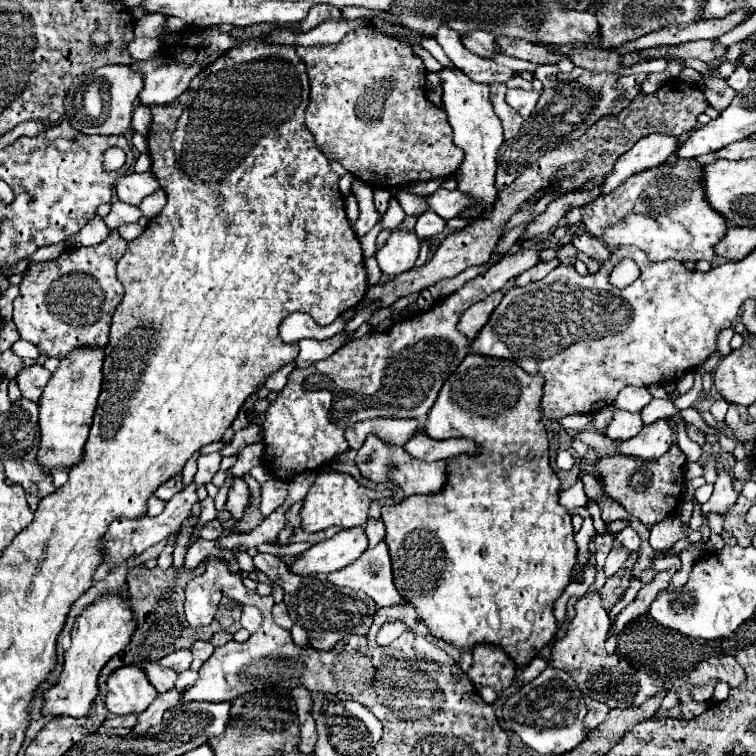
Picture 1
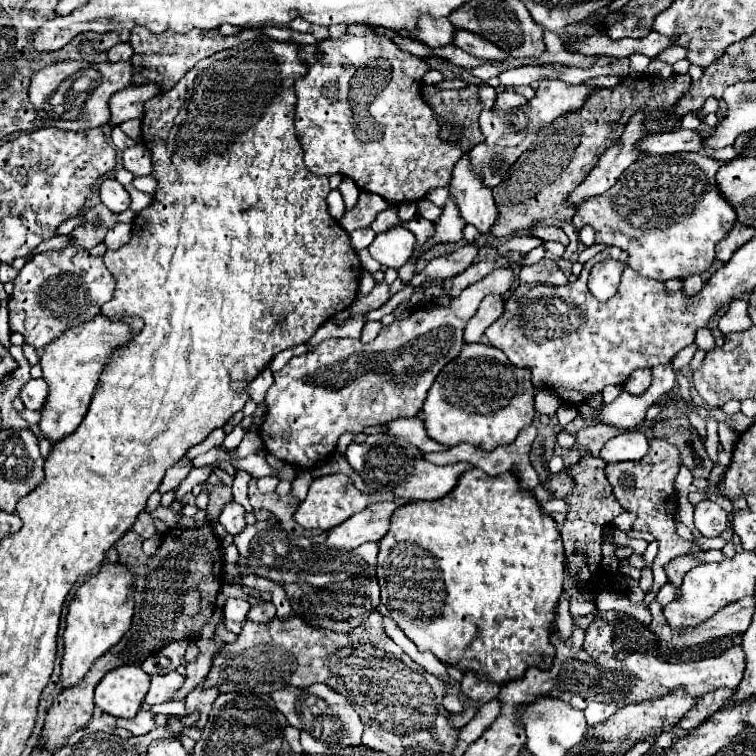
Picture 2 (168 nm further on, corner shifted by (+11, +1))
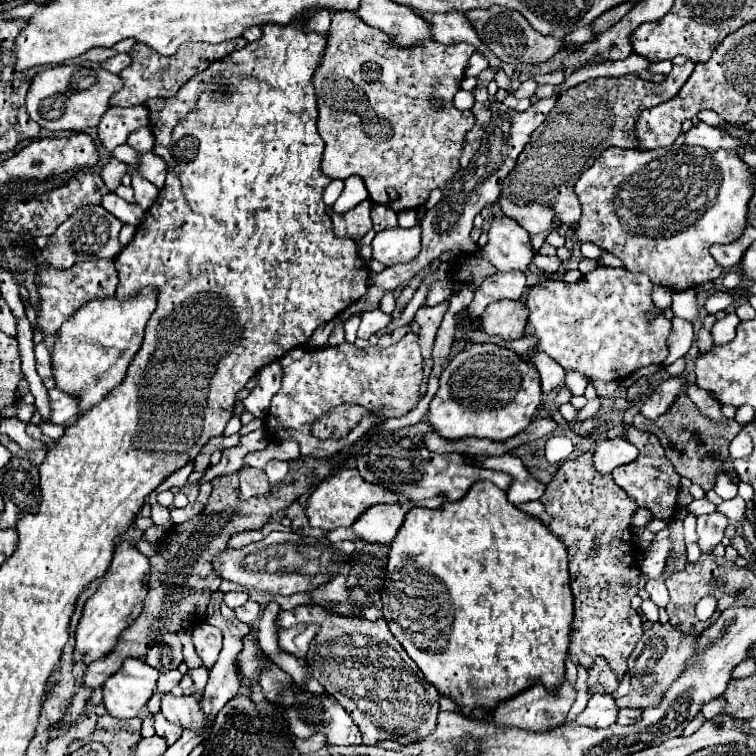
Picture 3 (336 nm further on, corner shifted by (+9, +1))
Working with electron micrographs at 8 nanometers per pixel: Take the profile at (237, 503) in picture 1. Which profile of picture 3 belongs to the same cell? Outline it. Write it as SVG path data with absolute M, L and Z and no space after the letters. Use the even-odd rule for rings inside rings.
M241 531L241 533L235 533L231 539L229 539L229 547L233 549L239 549L239 547L245 547L253 541L261 541L263 539L263 533L261 531Z

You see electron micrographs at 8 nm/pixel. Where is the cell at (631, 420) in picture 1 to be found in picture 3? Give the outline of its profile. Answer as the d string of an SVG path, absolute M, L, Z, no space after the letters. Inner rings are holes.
M683 375L681 377L671 377L667 381L663 381L657 387L657 391L651 397L645 399L645 403L641 405L641 413L647 419L657 419L659 415L663 415L669 409L669 405L675 401L675 397L677 397L679 389L683 387L683 383L685 383Z

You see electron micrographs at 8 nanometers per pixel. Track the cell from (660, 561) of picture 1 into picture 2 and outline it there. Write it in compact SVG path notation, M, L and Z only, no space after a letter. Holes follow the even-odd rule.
M667 583L659 590L655 600L661 604L663 609L667 604L673 601L675 597L675 588L671 585L671 583Z

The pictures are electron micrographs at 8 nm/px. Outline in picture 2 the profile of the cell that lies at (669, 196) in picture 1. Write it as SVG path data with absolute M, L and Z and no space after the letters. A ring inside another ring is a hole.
M669 153L669 155L641 155L635 163L631 163L617 183L605 191L603 195L585 199L579 205L575 219L571 221L575 229L591 225L595 229L595 239L605 245L615 245L623 249L629 259L627 265L637 273L657 279L685 279L689 275L705 273L715 261L715 245L721 241L731 227L735 225L735 209L721 195L715 175L723 163L705 155L705 153Z

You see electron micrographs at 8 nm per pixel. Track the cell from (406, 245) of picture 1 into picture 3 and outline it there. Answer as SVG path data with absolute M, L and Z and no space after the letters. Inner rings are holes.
M415 225L411 229L387 229L379 231L371 243L373 259L383 265L409 263L421 251L421 227Z

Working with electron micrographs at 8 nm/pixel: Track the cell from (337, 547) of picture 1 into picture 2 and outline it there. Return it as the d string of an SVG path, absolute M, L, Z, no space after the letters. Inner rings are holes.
M395 501L391 503L371 503L361 513L353 515L345 523L333 527L325 541L327 547L333 549L357 549L367 541L381 541L389 531L389 519L399 507Z

